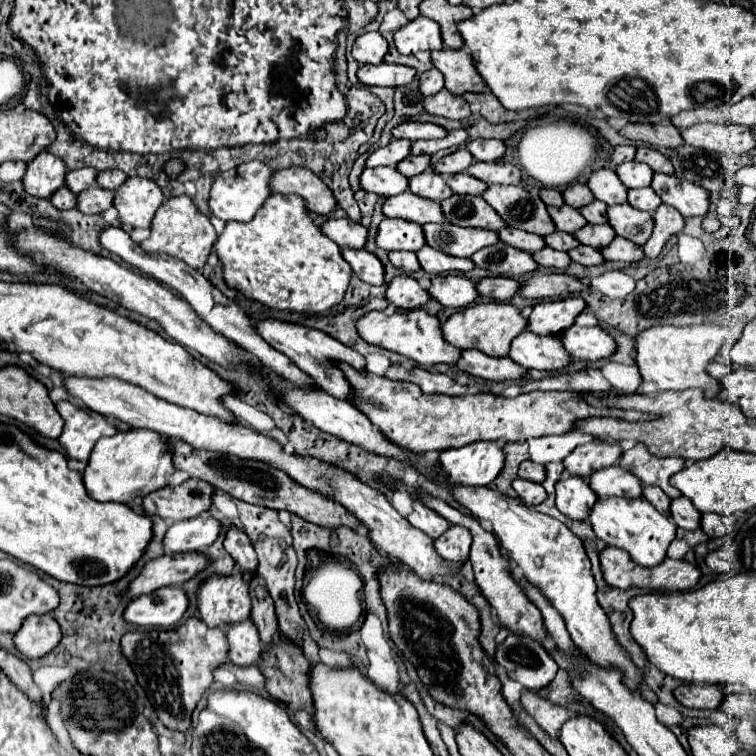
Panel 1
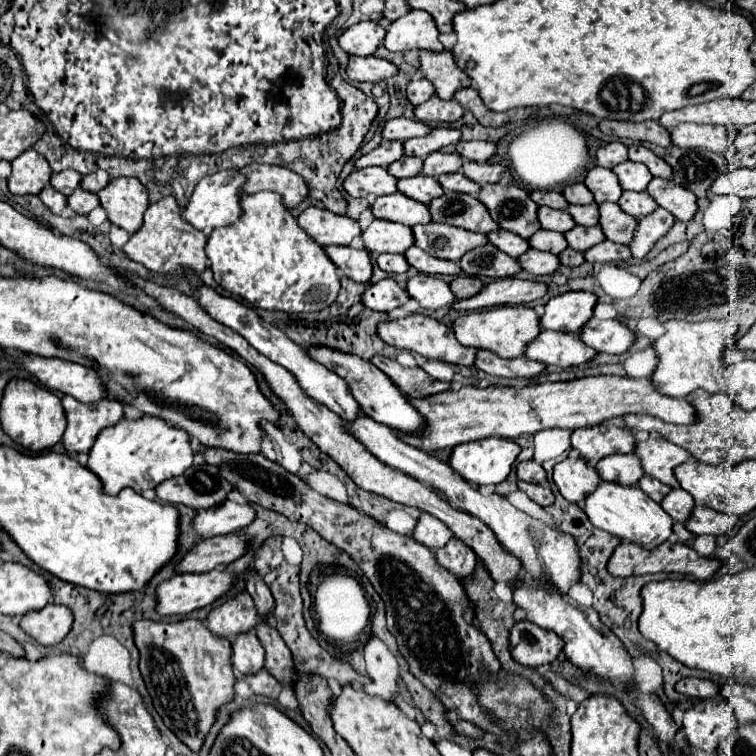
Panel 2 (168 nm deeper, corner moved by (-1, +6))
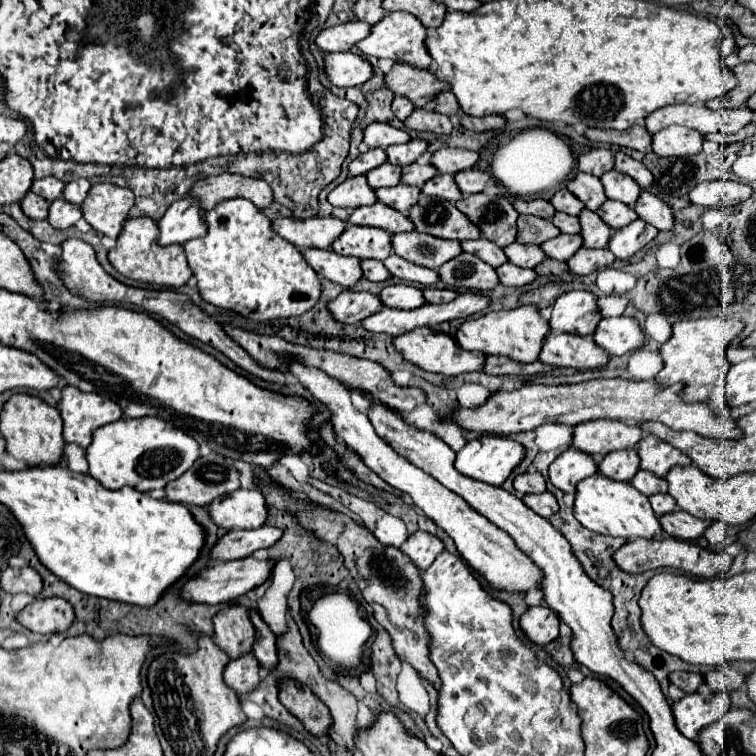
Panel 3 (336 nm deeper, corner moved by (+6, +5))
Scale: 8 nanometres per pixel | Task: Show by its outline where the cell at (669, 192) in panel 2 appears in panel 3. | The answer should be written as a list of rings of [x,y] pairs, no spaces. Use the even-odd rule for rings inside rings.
[[[643,190],[639,194],[635,212],[639,214],[639,218],[643,218],[645,222],[653,224],[657,230],[673,230],[675,224],[675,216],[669,208],[667,202],[663,202],[659,196]]]

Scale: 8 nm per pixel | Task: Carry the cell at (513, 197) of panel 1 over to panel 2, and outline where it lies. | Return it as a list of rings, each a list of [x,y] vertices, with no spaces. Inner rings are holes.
[[[482,185],[478,199],[504,231],[512,231],[530,239],[540,229],[536,219],[538,205],[528,197],[524,189],[516,185]]]

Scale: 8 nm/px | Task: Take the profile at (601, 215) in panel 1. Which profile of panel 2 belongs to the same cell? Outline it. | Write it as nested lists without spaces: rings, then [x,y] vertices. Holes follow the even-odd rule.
[[[590,203],[590,205],[568,205],[568,213],[574,219],[576,225],[598,225],[598,205]]]

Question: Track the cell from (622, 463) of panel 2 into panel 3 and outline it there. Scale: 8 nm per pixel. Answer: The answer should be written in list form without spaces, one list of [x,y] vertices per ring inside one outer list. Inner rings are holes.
[[[635,450],[609,452],[599,462],[599,472],[611,480],[629,482],[639,472],[639,456]]]

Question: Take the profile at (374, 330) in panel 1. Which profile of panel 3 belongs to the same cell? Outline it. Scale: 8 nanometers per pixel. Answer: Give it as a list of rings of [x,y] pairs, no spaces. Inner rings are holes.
[[[415,328],[413,332],[405,332],[397,338],[393,338],[393,346],[411,364],[415,364],[427,372],[439,372],[439,374],[447,374],[447,376],[459,376],[463,372],[481,370],[483,360],[485,360],[485,354],[465,352],[465,350],[461,350],[461,346],[457,346],[457,342],[451,336],[433,332],[431,328]]]

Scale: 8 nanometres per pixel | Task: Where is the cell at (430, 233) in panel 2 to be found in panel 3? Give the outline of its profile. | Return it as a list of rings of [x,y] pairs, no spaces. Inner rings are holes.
[[[413,230],[405,234],[393,234],[393,250],[409,262],[417,262],[421,266],[437,270],[441,264],[461,254],[461,242]]]

